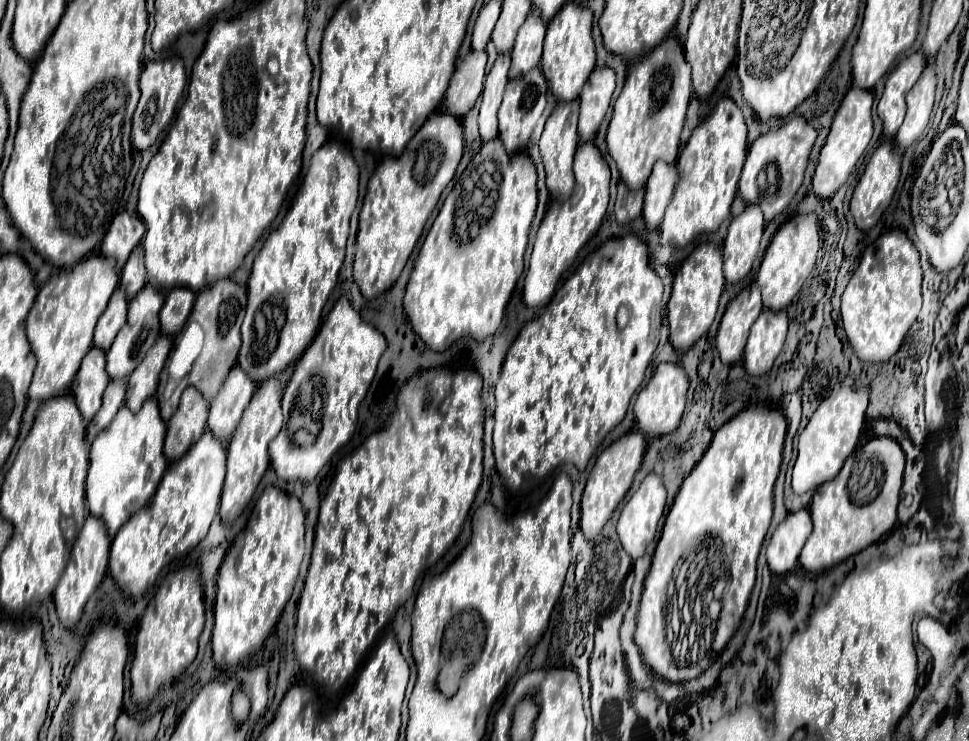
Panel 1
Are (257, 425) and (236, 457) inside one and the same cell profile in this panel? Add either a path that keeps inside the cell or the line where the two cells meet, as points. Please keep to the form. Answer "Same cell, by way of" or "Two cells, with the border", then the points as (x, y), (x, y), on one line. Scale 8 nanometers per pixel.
Same cell, by way of (244, 434), (236, 456)

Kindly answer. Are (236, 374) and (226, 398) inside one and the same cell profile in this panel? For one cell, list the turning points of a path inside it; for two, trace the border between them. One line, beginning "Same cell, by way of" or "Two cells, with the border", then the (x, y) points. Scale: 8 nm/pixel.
Same cell, by way of (236, 386)

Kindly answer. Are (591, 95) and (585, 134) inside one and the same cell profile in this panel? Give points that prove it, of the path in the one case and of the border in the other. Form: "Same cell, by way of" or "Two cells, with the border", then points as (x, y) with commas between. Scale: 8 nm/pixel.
Same cell, by way of (588, 114)

